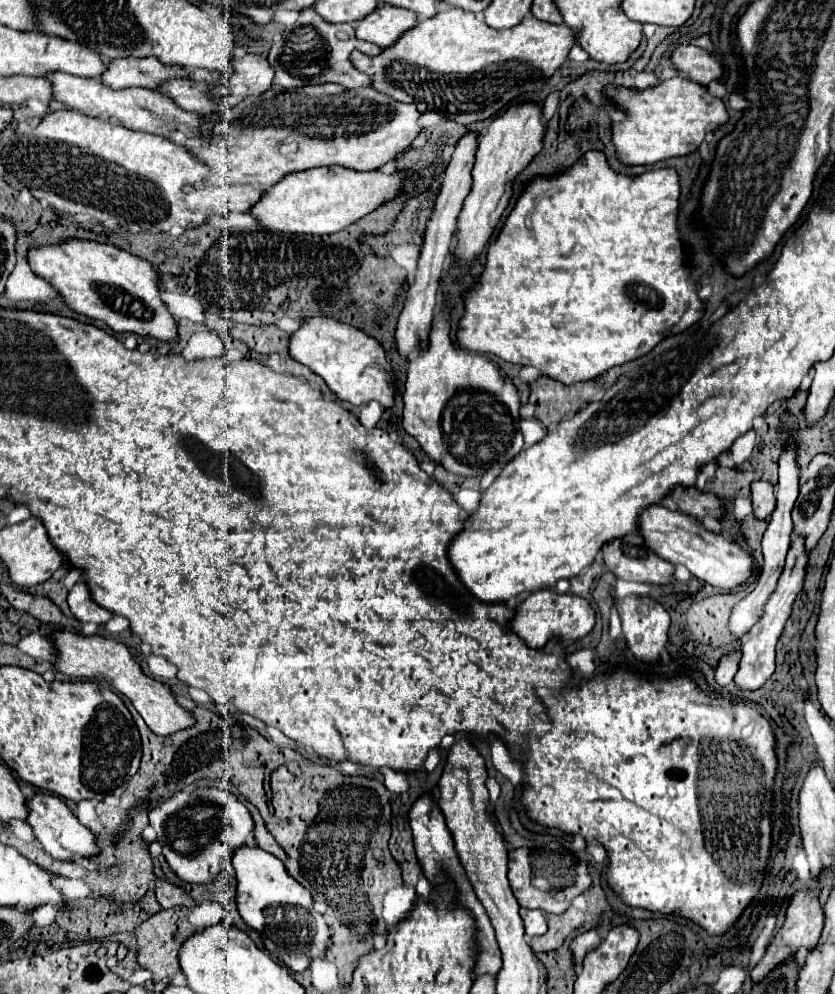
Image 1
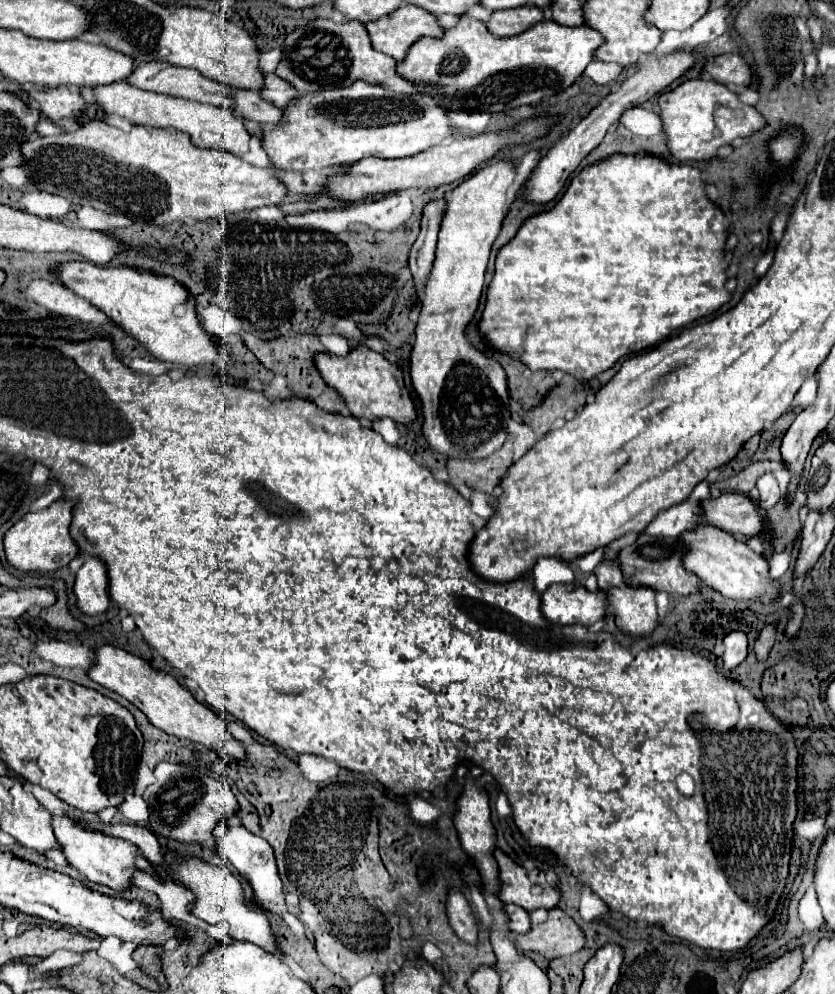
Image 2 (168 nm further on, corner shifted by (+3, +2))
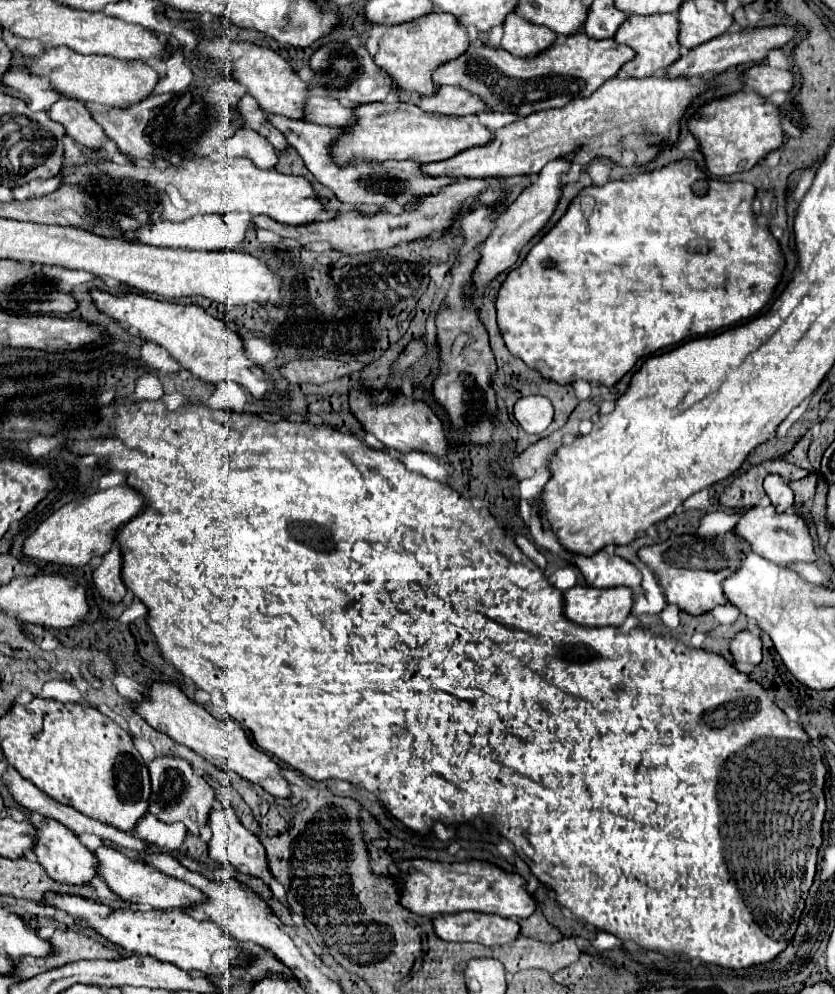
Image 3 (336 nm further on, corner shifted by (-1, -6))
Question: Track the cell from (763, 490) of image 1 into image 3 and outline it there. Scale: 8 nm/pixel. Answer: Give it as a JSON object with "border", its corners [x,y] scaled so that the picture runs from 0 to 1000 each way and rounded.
{"border":[[[922,477],[917,483],[915,483],[915,493],[925,505],[925,509],[929,511],[929,515],[941,515],[949,511],[951,507],[951,497],[946,493],[946,489],[941,487],[939,481],[929,479],[929,477]]]}

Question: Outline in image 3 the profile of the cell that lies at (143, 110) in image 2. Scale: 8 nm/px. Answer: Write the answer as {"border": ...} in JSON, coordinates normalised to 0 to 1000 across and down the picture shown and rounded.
{"border":[[[285,129],[261,151],[266,157],[280,157],[280,159],[299,159],[304,167],[314,171],[323,171],[331,167],[333,157],[331,149],[316,141],[309,133],[302,133],[297,129]]]}

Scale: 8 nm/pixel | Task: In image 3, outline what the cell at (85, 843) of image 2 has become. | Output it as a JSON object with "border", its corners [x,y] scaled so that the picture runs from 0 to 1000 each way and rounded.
{"border":[[[122,849],[110,859],[117,865],[117,871],[115,871],[117,883],[137,899],[141,899],[151,907],[158,907],[158,909],[177,909],[177,911],[184,911],[189,915],[196,915],[196,913],[223,913],[223,911],[230,911],[235,907],[242,907],[244,905],[244,899],[237,893],[228,891],[225,887],[204,883],[196,877],[192,877],[192,875],[187,875],[187,873],[172,869],[172,867],[165,867],[165,865],[158,865],[158,863],[149,861],[139,853],[132,853],[132,851],[125,851]]]}

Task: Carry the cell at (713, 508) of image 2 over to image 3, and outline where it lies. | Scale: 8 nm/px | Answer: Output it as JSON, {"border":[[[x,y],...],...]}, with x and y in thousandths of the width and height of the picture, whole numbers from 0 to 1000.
{"border":[[[903,509],[898,513],[891,513],[886,517],[884,527],[879,529],[879,537],[884,541],[889,541],[901,555],[915,559],[917,563],[941,569],[949,565],[977,565],[977,557],[975,557],[975,543],[968,537],[968,529],[965,525],[951,517],[951,515],[939,515],[939,517],[929,517],[925,509]]]}

